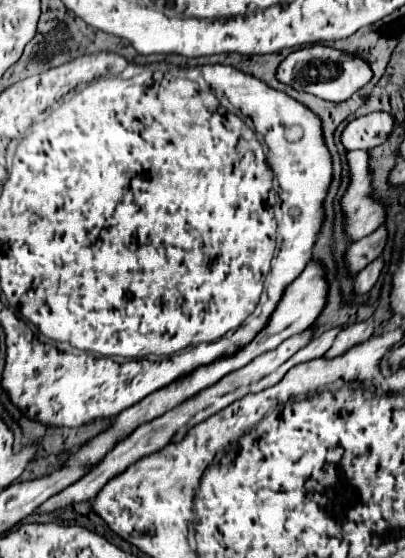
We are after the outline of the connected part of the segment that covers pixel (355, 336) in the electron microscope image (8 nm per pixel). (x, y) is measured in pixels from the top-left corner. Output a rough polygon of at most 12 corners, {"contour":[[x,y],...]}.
{"contour":[[372,318],[348,324],[334,340],[326,358],[374,334]]}

